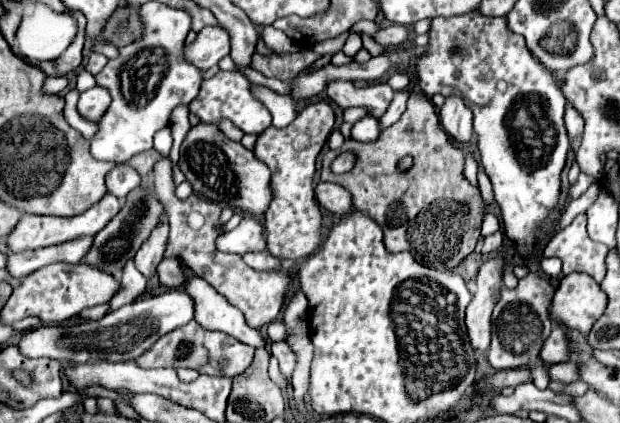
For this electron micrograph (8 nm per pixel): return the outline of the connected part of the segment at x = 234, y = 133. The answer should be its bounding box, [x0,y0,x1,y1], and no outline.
[216,121,244,141]

